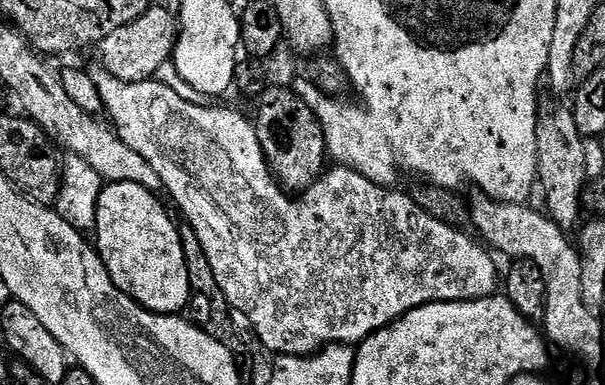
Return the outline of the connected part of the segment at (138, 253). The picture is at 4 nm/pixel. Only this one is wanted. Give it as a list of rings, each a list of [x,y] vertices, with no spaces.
[[[143,184],[102,185],[97,205],[95,249],[115,288],[151,312],[180,315],[191,302],[187,260],[183,256],[178,223],[173,223],[172,216],[157,197],[154,191],[143,188]]]

